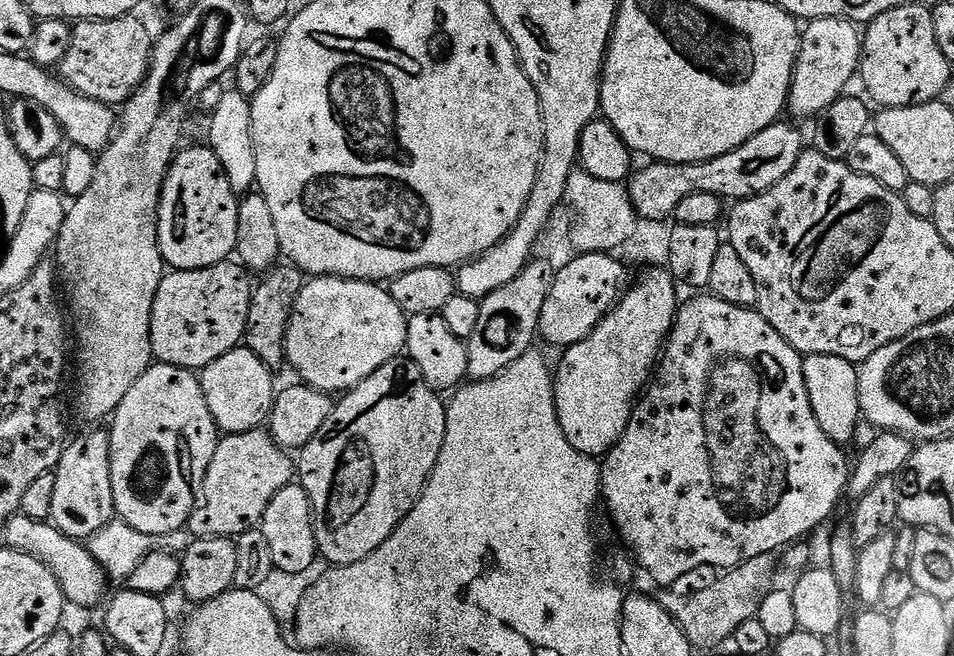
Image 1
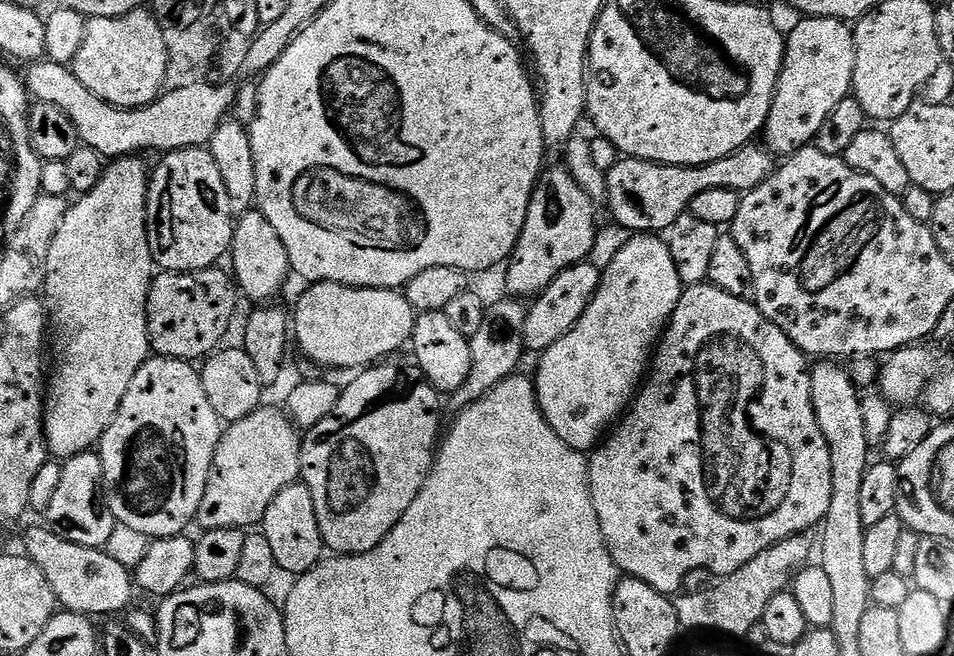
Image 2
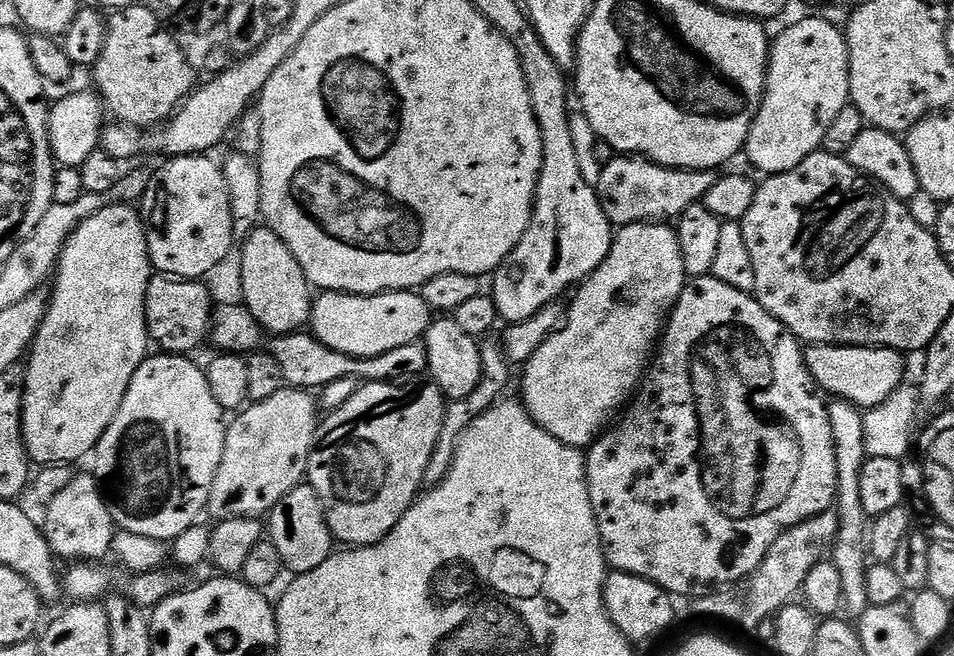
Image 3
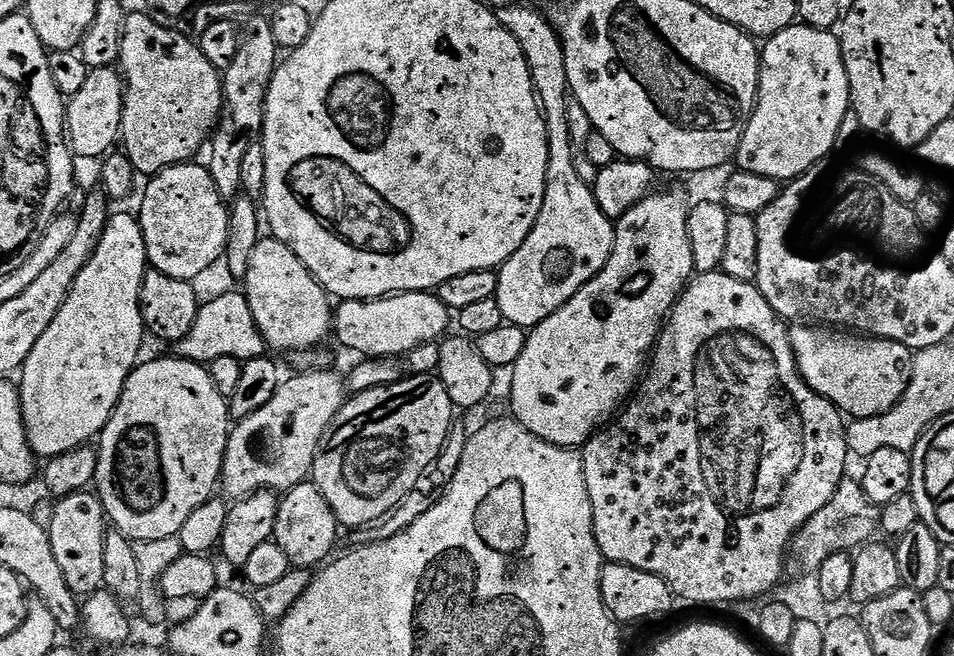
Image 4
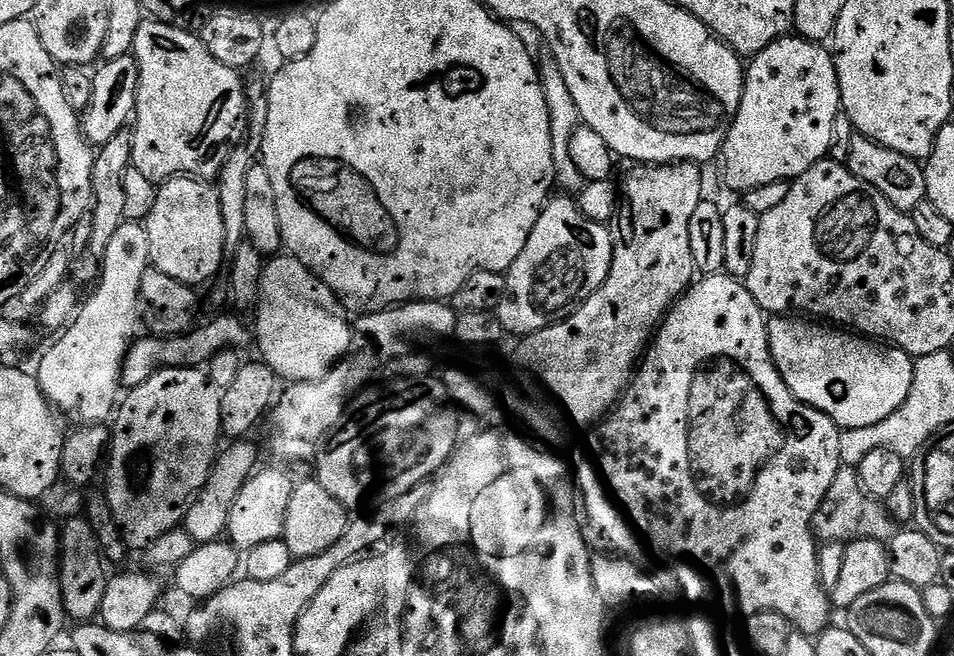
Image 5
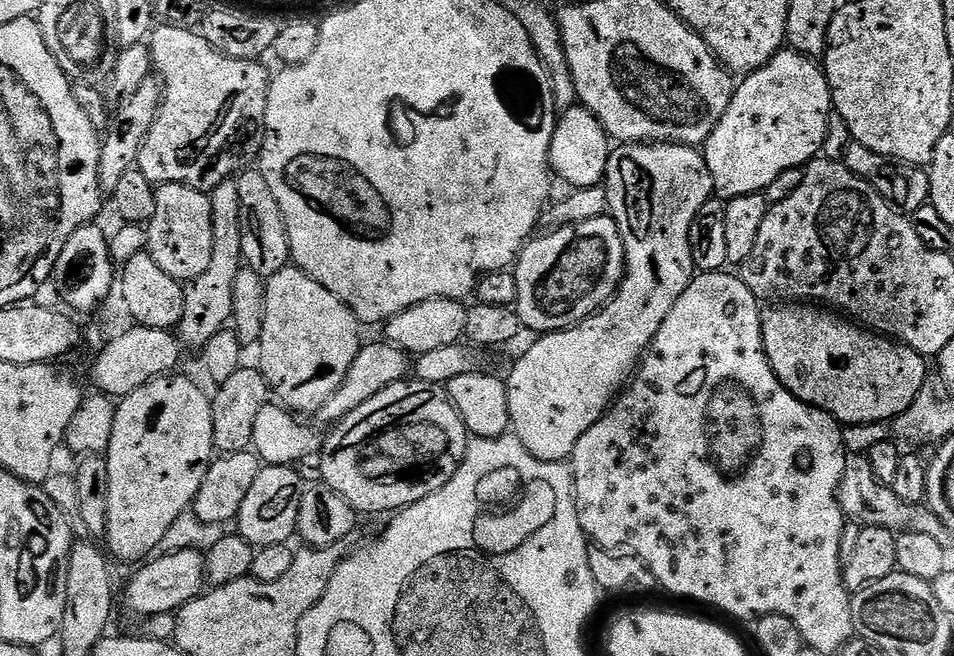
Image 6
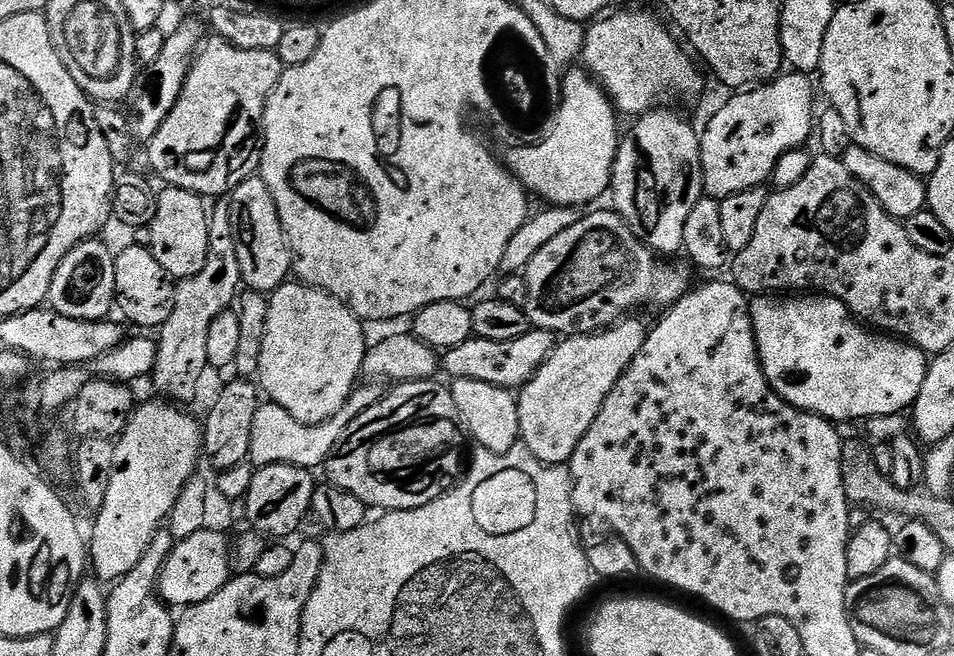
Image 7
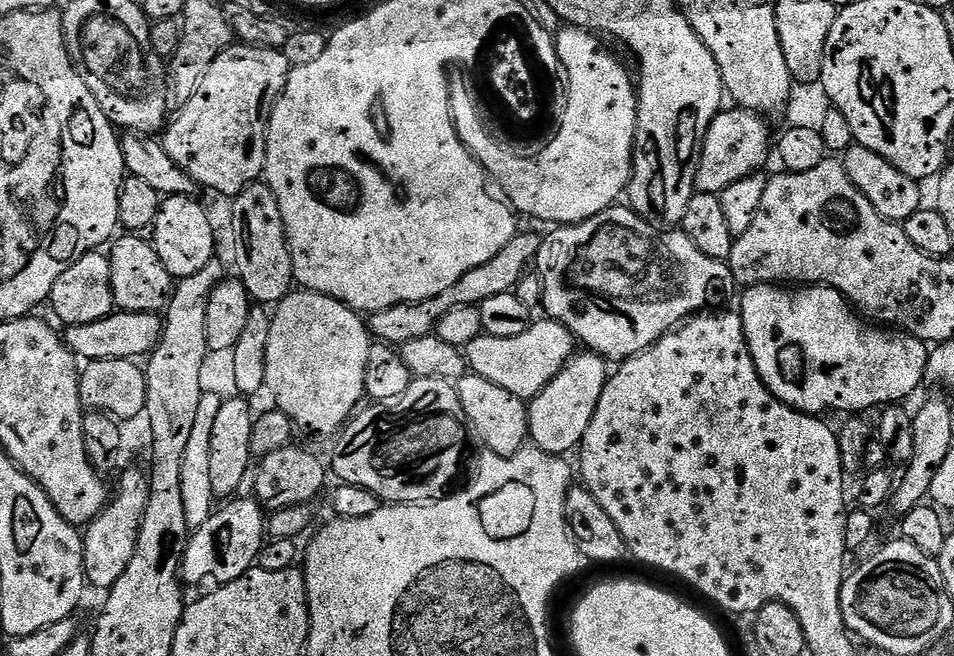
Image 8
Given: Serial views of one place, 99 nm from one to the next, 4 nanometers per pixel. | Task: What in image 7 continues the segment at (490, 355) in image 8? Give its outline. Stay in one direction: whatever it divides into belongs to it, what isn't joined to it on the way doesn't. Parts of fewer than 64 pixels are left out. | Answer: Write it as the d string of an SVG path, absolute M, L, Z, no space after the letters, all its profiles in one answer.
M532 328L522 334L522 338L514 338L514 342L490 342L473 338L462 342L462 346L454 346L443 353L442 372L452 380L471 378L509 390L519 390L548 361L548 355L557 343L557 337L553 333L544 332L540 328Z

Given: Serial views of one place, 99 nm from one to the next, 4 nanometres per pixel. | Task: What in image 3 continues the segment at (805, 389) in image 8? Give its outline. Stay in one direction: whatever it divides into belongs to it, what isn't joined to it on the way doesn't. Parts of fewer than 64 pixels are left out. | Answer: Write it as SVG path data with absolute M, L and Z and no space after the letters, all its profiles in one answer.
M814 344L804 352L804 363L808 365L808 372L813 381L821 389L824 387L829 392L829 397L844 400L860 410L869 410L878 406L901 388L906 380L904 360L906 360L905 353L895 352L892 348L848 348L844 344Z

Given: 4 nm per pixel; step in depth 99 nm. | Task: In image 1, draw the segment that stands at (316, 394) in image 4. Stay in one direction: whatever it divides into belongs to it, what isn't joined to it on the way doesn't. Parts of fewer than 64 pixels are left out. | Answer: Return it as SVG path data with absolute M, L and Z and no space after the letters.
M257 430L255 432L243 432L242 434L228 434L220 441L220 445L214 450L214 458L210 458L210 466L204 475L204 482L202 485L202 503L194 509L192 517L188 519L186 528L187 531L192 531L191 534L195 539L201 540L202 538L235 538L246 534L252 528L259 528L261 520L264 519L266 514L266 506L270 506L270 498L274 498L274 494L278 494L278 490L282 490L287 484L293 483L294 480L294 460L292 460L287 451L276 444L272 437L268 435L267 431Z

